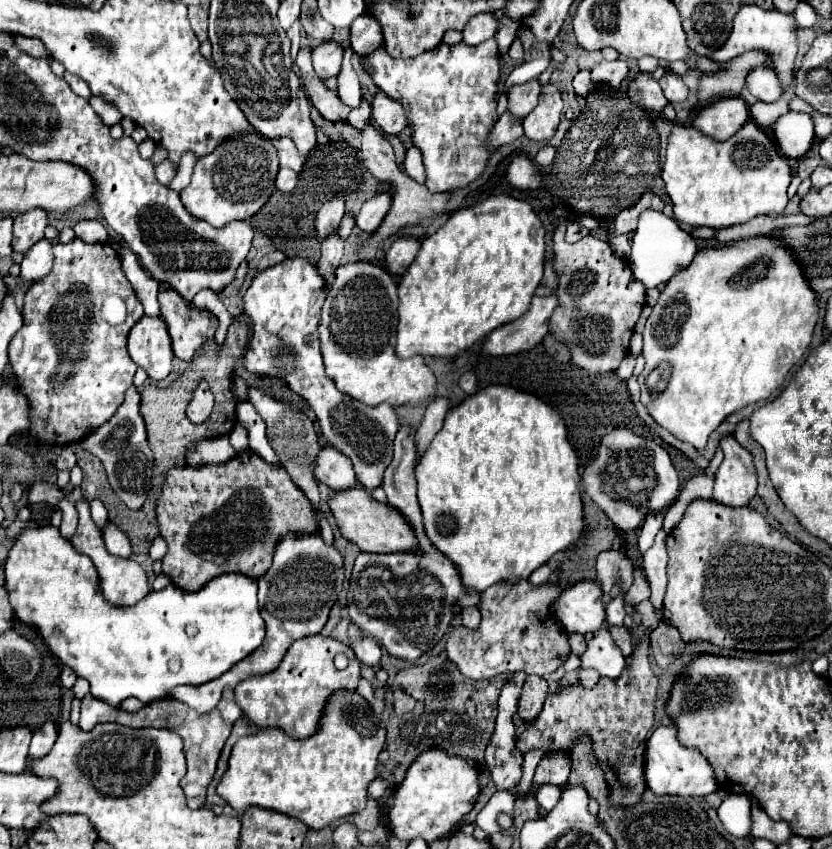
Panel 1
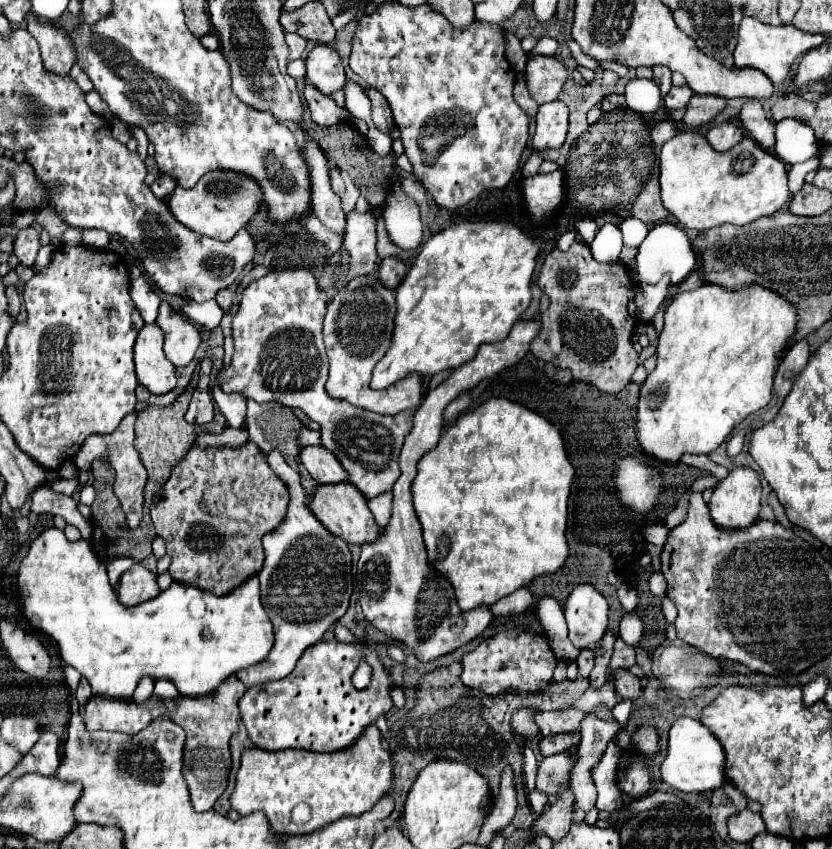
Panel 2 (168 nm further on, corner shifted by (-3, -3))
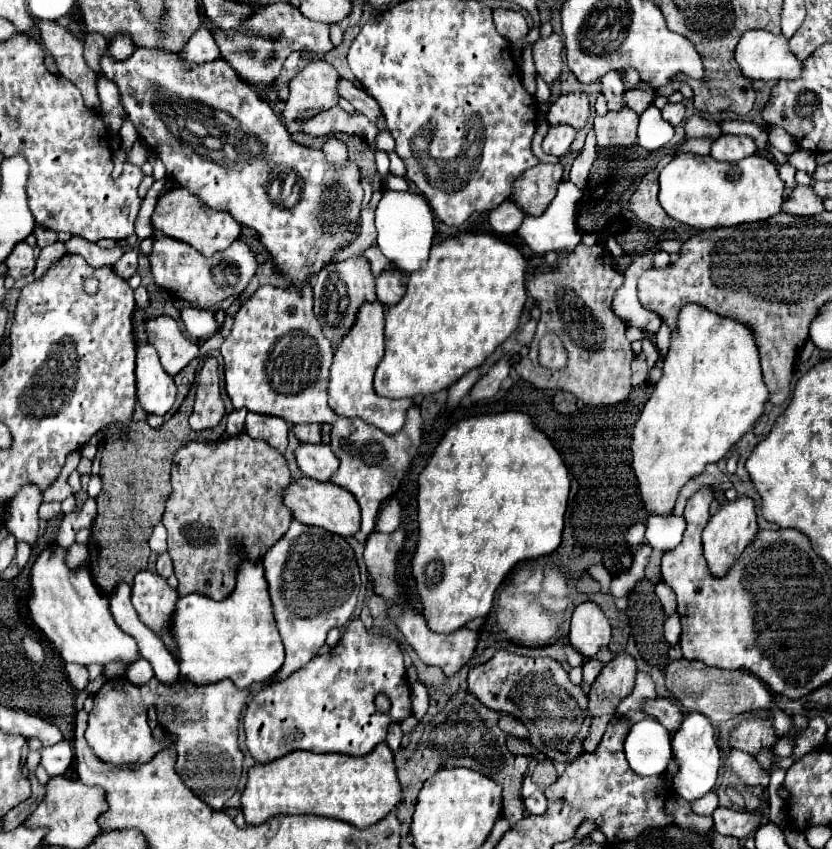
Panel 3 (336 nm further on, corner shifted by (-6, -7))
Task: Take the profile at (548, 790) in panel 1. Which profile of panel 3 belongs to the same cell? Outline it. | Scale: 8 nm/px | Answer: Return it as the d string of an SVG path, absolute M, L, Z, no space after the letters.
M535 791L531 797L527 797L527 799L525 799L525 809L527 809L529 813L535 813L535 815L543 813L543 811L547 809L547 799L545 799L543 791Z

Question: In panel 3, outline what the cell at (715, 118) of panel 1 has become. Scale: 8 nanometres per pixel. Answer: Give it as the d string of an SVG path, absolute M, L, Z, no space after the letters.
M721 135L713 145L711 145L711 157L717 161L739 161L749 155L757 153L757 145L753 139L741 135Z

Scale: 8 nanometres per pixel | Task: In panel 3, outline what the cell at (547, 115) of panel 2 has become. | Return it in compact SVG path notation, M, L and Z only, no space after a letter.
M557 125L557 127L551 127L545 141L543 141L543 151L547 155L555 155L555 157L561 157L569 151L573 139L575 139L575 129L569 127L569 125Z

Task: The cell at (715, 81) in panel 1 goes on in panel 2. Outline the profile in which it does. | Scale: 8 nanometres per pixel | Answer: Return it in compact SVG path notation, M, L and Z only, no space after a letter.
M694 93L690 103L688 103L688 111L684 115L684 123L690 125L692 129L708 123L710 119L714 119L724 107L726 107L728 99L720 97L720 95L698 95Z

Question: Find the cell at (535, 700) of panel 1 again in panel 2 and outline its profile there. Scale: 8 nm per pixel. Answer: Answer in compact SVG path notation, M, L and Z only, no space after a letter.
M522 707L522 709L518 709L518 711L512 715L512 719L510 719L512 729L514 729L516 733L524 735L524 737L536 737L536 735L540 733L538 725L534 723L536 713L538 713L538 709L534 709L534 707Z

